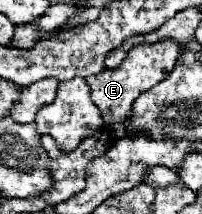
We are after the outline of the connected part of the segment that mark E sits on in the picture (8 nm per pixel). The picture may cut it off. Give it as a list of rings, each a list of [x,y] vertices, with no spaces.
[[[171,38],[159,40],[155,44],[137,44],[129,50],[127,58],[117,68],[107,68],[97,75],[86,78],[91,90],[91,98],[101,110],[104,122],[123,122],[129,116],[131,104],[139,98],[139,94],[147,92],[163,78],[167,78],[167,74],[171,74],[179,54],[181,54],[181,48]]]

